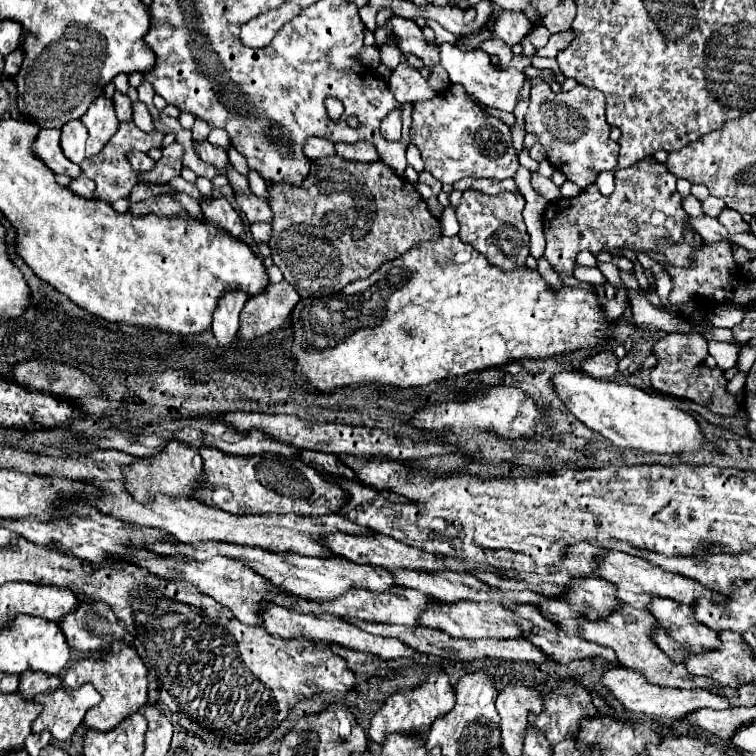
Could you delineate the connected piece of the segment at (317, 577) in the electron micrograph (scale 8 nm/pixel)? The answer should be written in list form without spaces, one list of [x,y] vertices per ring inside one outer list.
[[[212,543],[208,549],[214,549],[216,553],[242,561],[246,567],[250,567],[254,573],[270,579],[274,585],[284,587],[292,595],[302,595],[306,599],[316,599],[316,601],[330,601],[340,597],[348,589],[370,589],[374,593],[388,591],[396,587],[392,573],[384,567],[374,567],[374,565],[358,565],[348,559],[332,557],[332,559],[310,559],[310,557],[300,557],[294,553],[272,553],[262,547],[246,547],[246,545],[232,545],[232,543]]]

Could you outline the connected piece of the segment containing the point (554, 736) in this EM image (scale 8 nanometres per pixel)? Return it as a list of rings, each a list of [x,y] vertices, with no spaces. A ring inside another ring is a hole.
[[[568,683],[560,691],[544,697],[544,711],[540,715],[530,715],[530,725],[556,745],[568,739],[568,735],[576,737],[582,721],[590,717],[596,717],[590,693]]]

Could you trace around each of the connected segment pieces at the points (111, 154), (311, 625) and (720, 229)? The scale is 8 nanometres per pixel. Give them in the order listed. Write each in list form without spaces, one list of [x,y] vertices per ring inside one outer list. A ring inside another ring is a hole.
[[[120,123],[118,131],[112,135],[112,139],[104,145],[104,149],[100,151],[100,155],[94,155],[90,159],[84,159],[84,163],[80,165],[84,175],[92,181],[96,181],[96,199],[104,199],[108,203],[114,203],[116,199],[126,199],[132,191],[132,187],[138,183],[138,171],[134,171],[126,159],[128,151],[148,151],[152,147],[162,147],[162,133],[152,131],[152,133],[144,133],[140,131],[134,123]]]
[[[268,605],[264,611],[264,625],[266,631],[272,635],[280,635],[284,639],[310,639],[310,641],[324,641],[324,643],[340,643],[344,647],[356,649],[356,651],[364,651],[364,653],[374,653],[382,659],[412,659],[414,655],[418,655],[418,651],[412,651],[408,645],[400,643],[400,639],[392,639],[392,637],[380,637],[380,635],[372,635],[368,631],[362,631],[358,625],[348,623],[340,617],[312,617],[312,615],[300,615],[296,611],[278,607],[278,605]]]
[[[692,217],[690,227],[702,235],[704,243],[718,243],[718,241],[728,241],[728,231],[724,231],[724,225],[712,217]]]

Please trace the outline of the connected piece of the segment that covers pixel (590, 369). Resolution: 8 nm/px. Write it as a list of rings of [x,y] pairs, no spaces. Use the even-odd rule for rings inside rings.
[[[602,351],[598,355],[594,355],[592,359],[582,361],[580,365],[588,375],[592,377],[600,377],[600,379],[608,379],[618,371],[618,357],[614,353]]]

